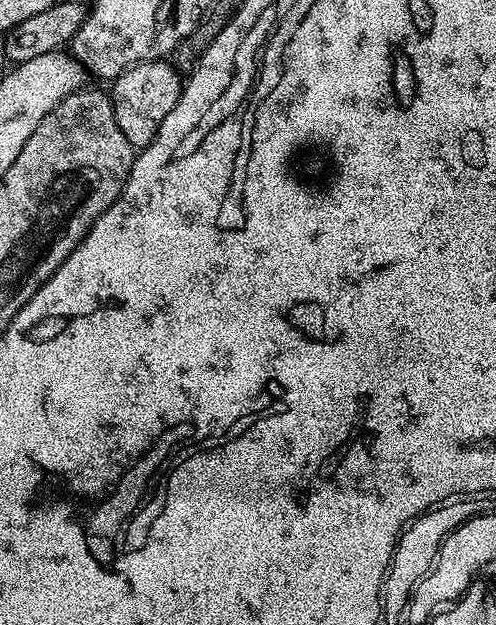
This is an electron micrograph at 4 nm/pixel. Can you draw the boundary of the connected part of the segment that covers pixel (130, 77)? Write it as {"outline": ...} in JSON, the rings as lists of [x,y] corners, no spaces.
{"outline":[[[167,60],[143,62],[114,79],[112,86],[115,87],[109,90],[113,112],[117,116],[117,124],[121,124],[121,132],[125,132],[125,140],[129,140],[131,146],[142,148],[153,141],[161,128],[161,120],[173,112],[184,85],[180,71]]]}

